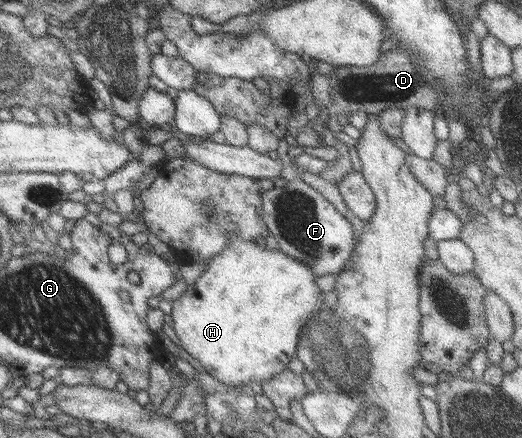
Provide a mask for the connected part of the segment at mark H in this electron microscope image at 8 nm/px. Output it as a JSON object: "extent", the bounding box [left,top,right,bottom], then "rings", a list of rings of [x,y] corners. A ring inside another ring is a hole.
{"extent":[172,233,323,388],"rings":[[[227,233],[229,244],[212,259],[208,261],[208,269],[206,269],[197,279],[194,284],[189,285],[179,298],[172,301],[172,327],[180,341],[180,347],[196,359],[198,363],[206,370],[207,374],[216,378],[223,384],[224,388],[241,388],[248,386],[250,382],[255,381],[258,384],[268,382],[270,379],[280,374],[289,361],[295,357],[298,341],[300,341],[300,332],[306,320],[309,320],[313,313],[321,308],[323,299],[323,291],[316,285],[316,275],[310,267],[304,265],[301,261],[296,261],[292,257],[288,257],[280,250],[268,250],[261,248],[254,241],[244,241],[239,239],[235,233]]]}

